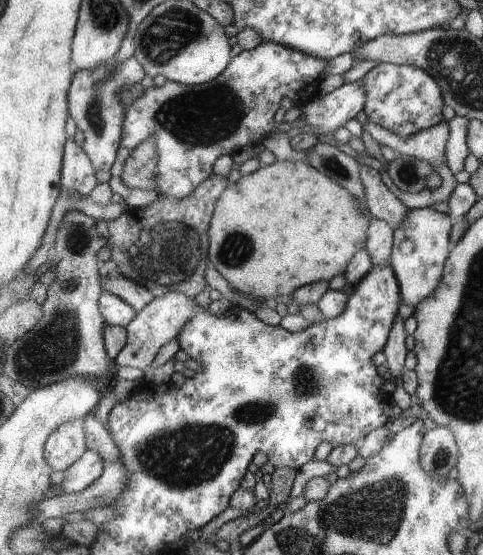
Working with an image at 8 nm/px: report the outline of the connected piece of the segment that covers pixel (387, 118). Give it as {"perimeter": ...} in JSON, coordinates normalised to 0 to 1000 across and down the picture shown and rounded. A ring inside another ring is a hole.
{"perimeter":[[[783,114],[747,144],[760,162],[756,202],[770,222],[820,236],[836,249],[894,231],[921,216],[921,177],[909,148],[884,126],[853,117]]]}

